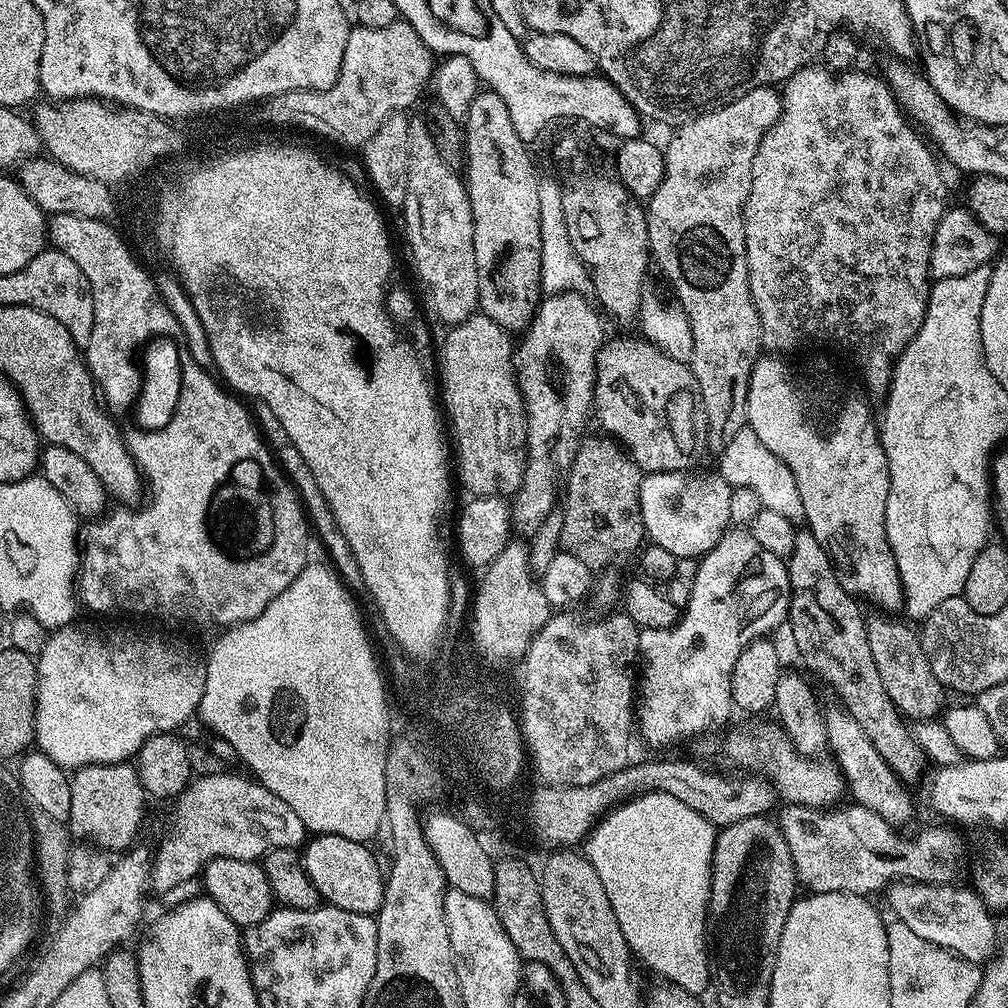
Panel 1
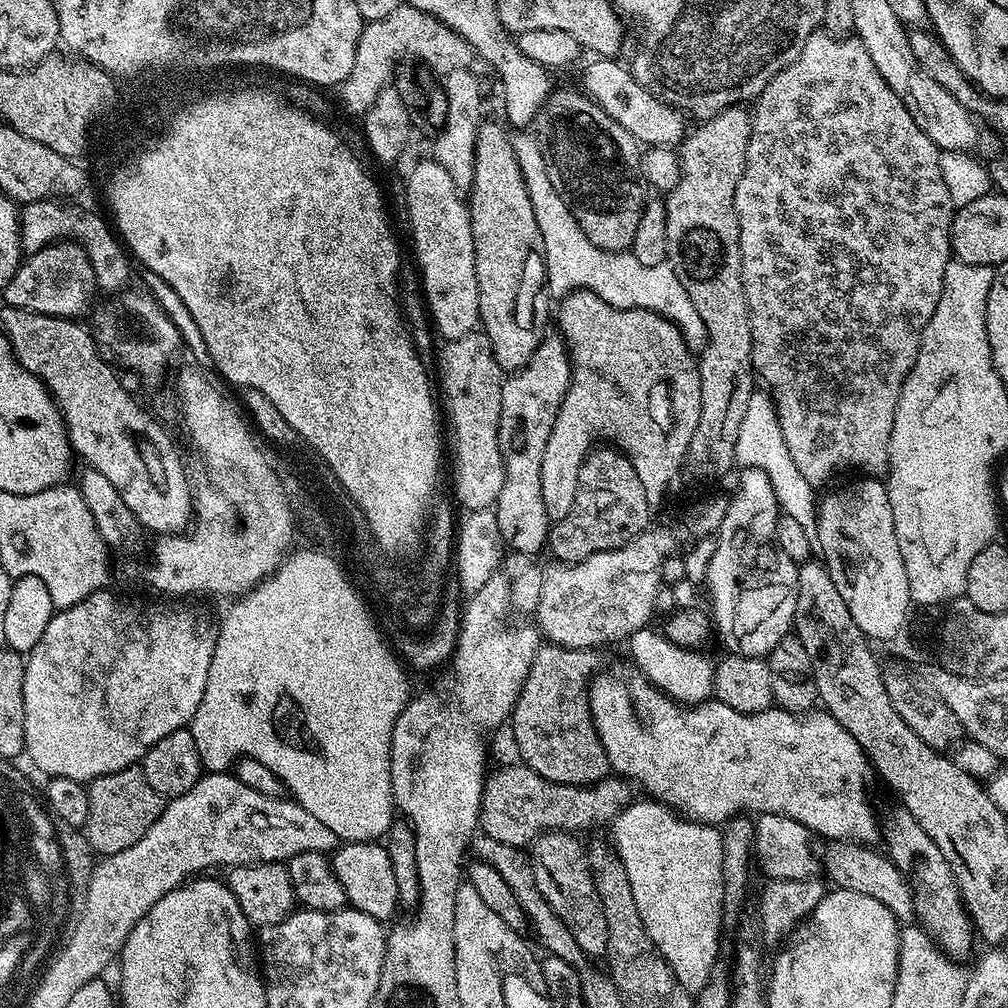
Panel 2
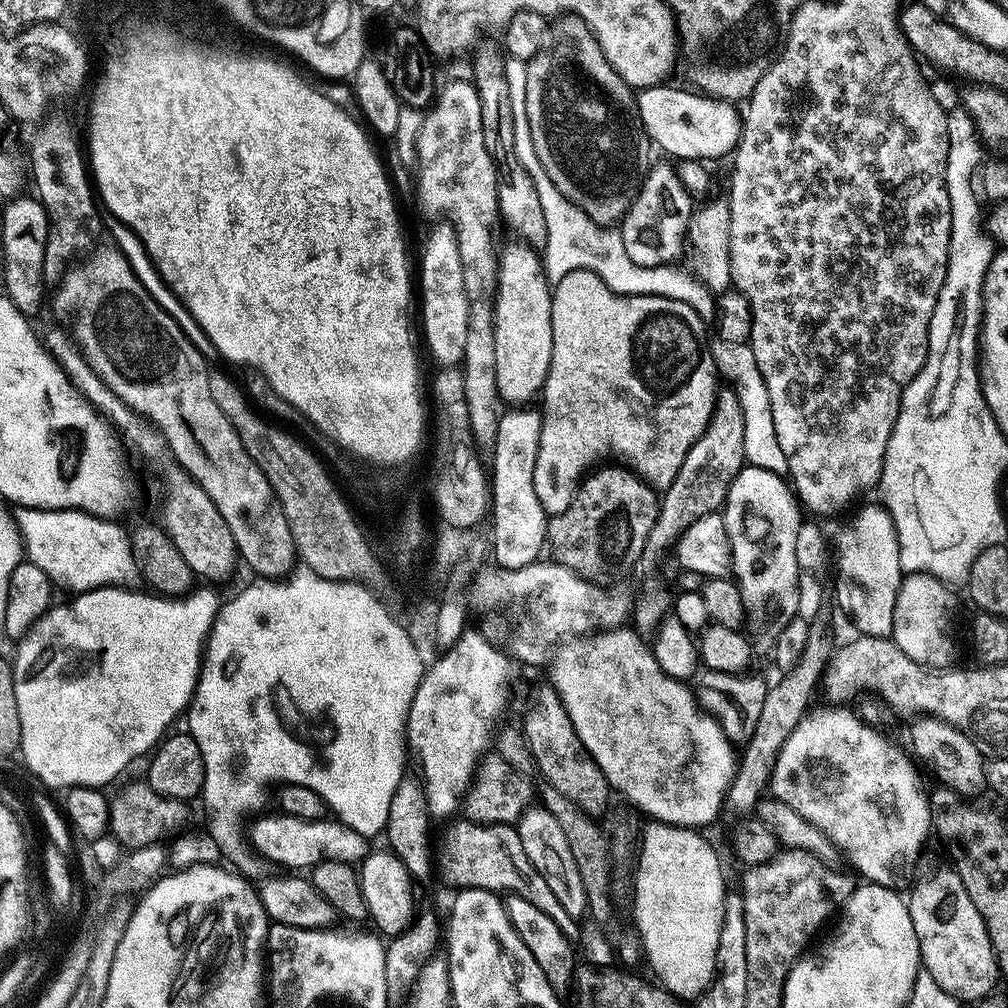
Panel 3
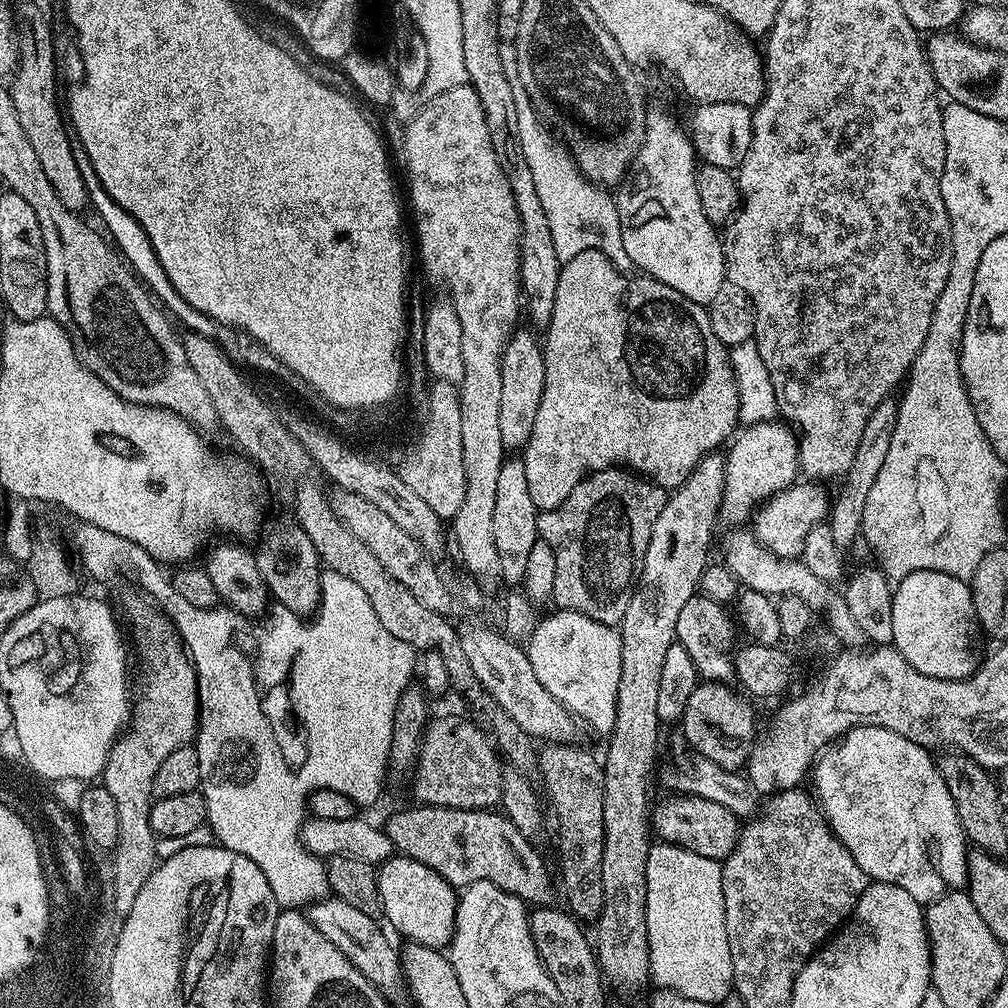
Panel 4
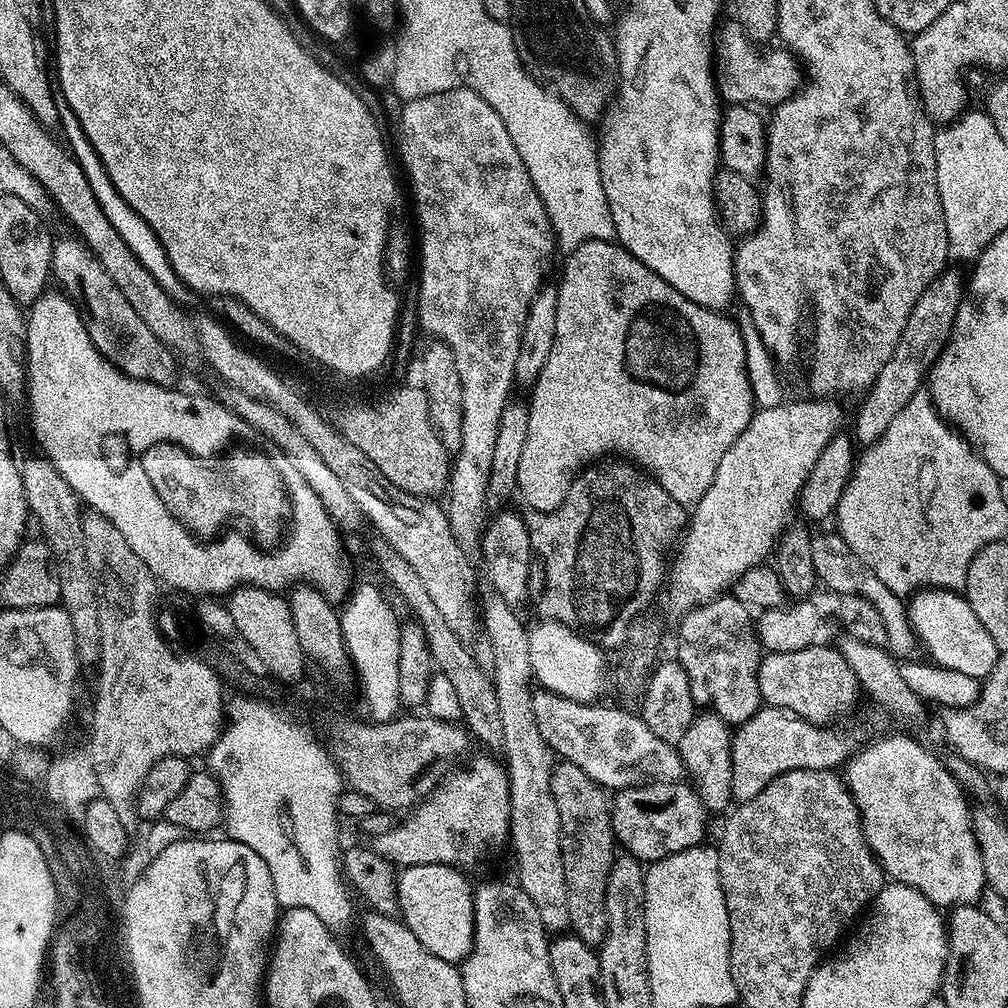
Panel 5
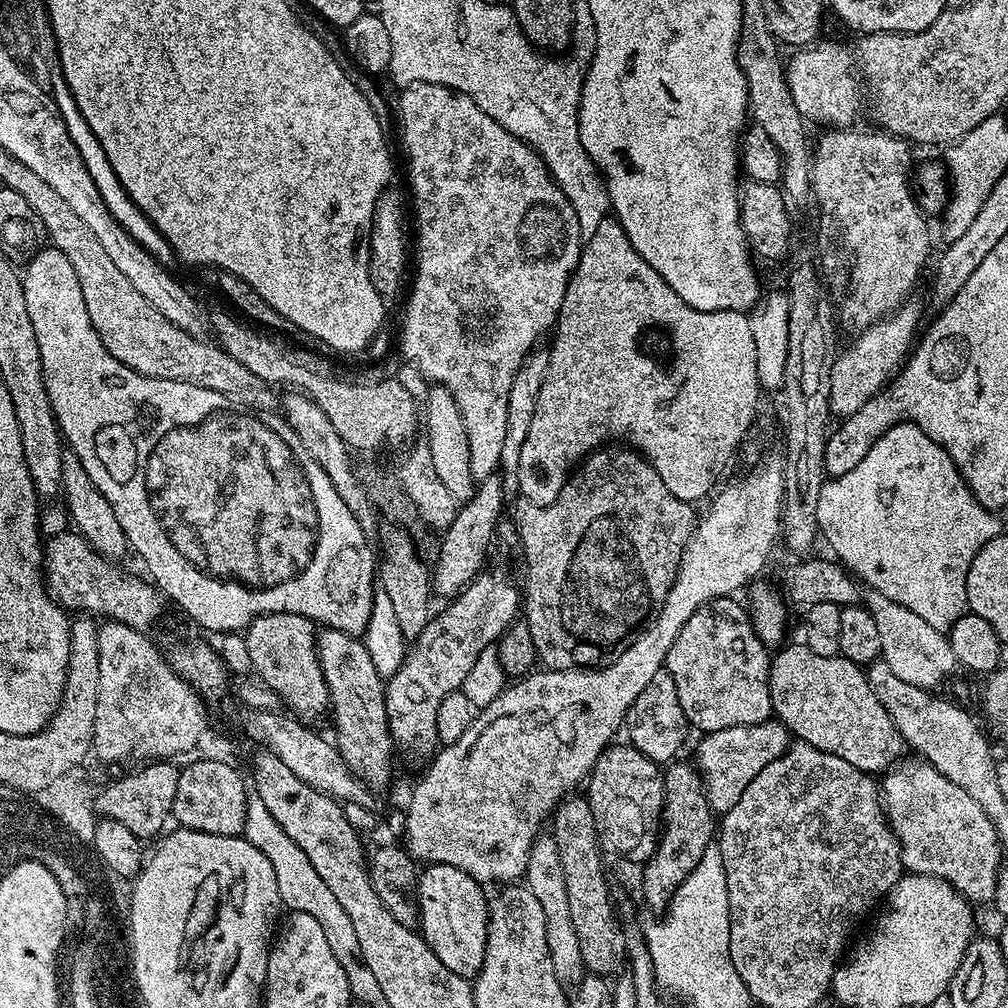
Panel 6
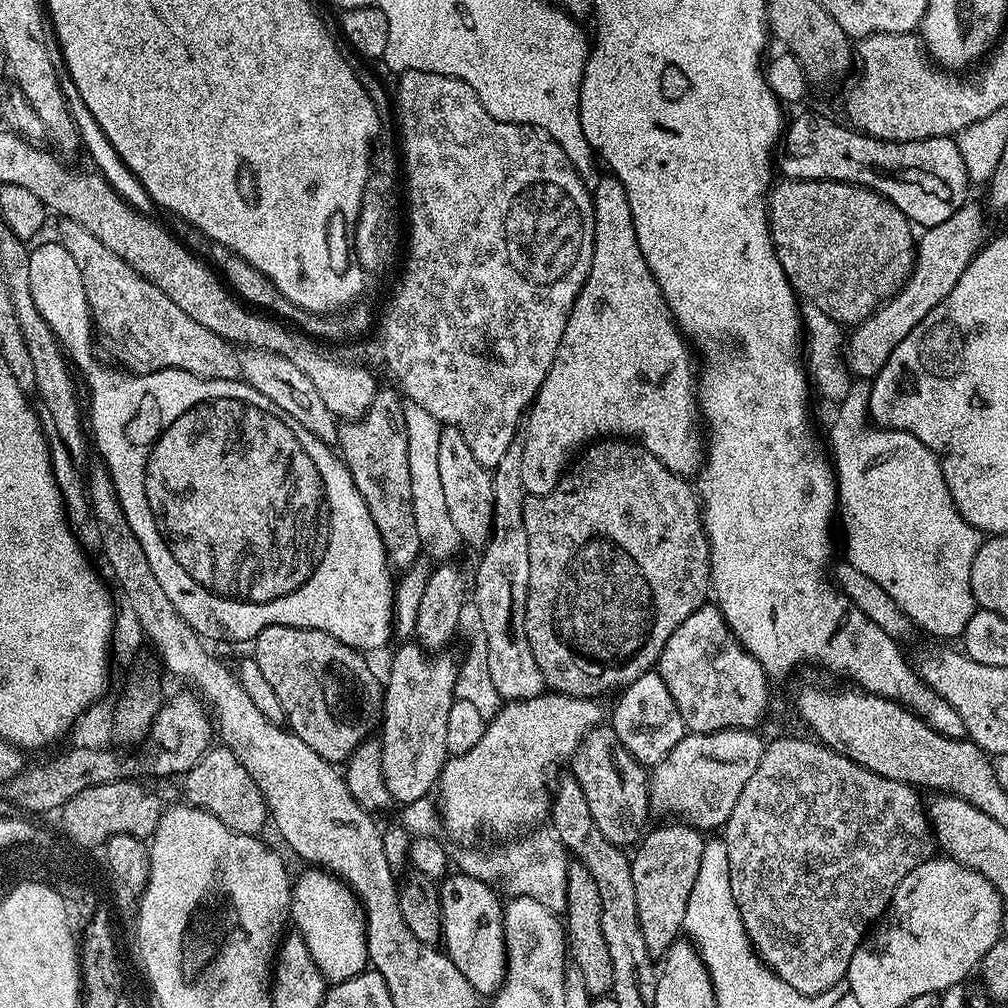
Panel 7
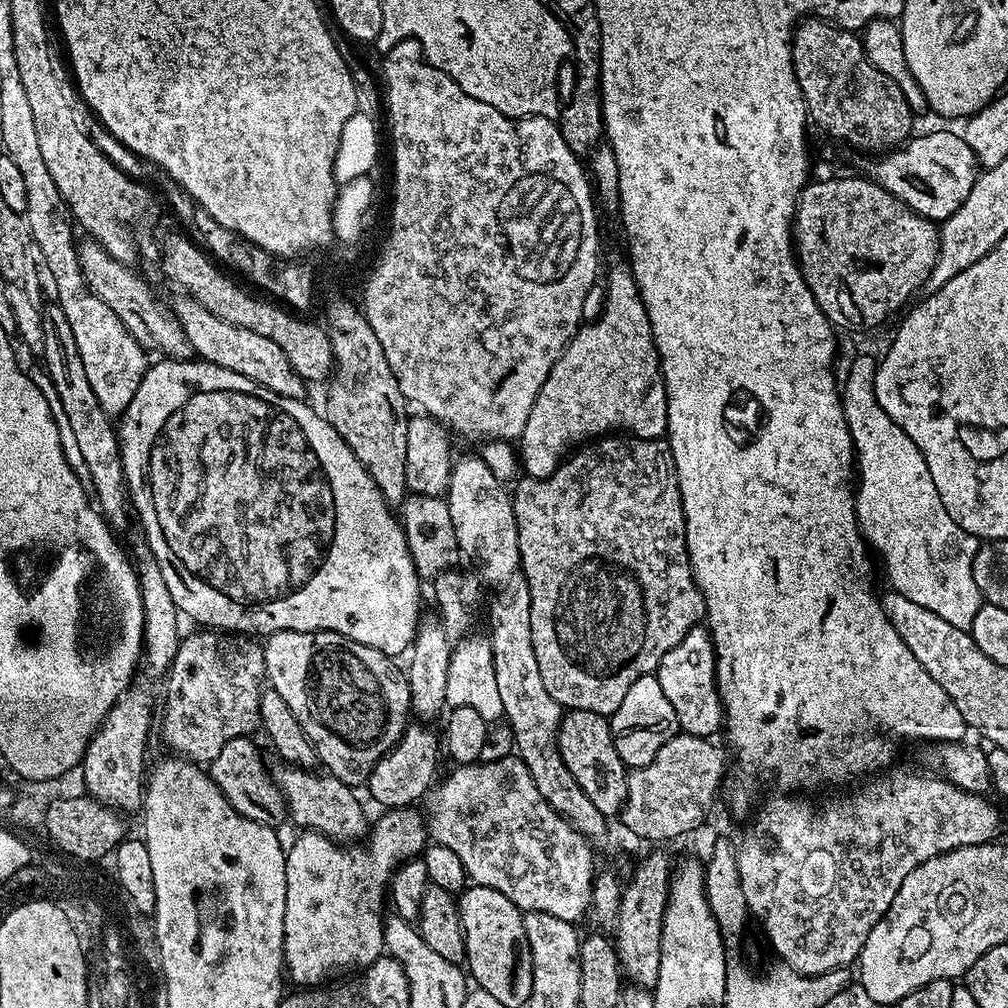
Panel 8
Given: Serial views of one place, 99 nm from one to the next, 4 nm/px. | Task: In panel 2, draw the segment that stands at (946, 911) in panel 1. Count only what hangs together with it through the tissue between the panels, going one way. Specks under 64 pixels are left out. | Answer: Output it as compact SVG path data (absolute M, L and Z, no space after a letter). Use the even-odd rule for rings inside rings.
M828 842L822 848L822 870L827 879L837 888L858 890L858 894L870 894L870 898L878 898L895 914L897 920L908 922L914 916L914 893L908 877L896 869L896 865L888 859L883 851L871 852L871 847L860 842Z

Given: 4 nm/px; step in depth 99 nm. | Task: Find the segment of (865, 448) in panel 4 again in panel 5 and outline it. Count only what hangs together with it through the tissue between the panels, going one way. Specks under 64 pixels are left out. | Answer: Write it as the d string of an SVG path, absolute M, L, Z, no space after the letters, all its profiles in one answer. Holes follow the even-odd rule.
M945 270L940 277L933 282L918 298L910 318L906 322L906 330L902 332L902 338L898 340L898 346L894 346L894 354L878 370L878 378L874 378L872 387L863 393L860 410L856 416L856 424L852 430L855 441L864 448L872 447L878 438L886 432L886 429L894 417L914 398L914 394L921 391L926 377L932 370L932 363L940 357L940 351L948 344L952 336L952 327L956 321L956 315L960 309L960 303L964 301L966 291L966 276L960 272Z

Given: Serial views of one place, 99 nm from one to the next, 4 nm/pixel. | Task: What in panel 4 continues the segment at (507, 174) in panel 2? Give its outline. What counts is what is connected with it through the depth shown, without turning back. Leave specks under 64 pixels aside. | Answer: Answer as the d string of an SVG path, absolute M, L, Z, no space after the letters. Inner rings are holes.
M514 331L500 356L502 399L498 405L498 430L504 448L510 452L519 451L528 444L538 406L542 403L542 390L546 386L544 349L538 336L535 336L537 333L532 332Z

